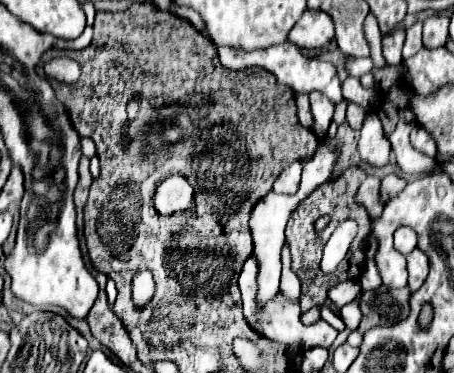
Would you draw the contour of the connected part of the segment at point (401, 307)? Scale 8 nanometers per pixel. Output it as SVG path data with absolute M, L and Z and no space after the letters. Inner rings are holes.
M380 287L376 293L362 293L358 299L362 301L362 323L358 327L360 333L366 333L372 327L378 325L394 325L398 321L404 321L410 313L408 301L410 301L410 289L388 289Z

